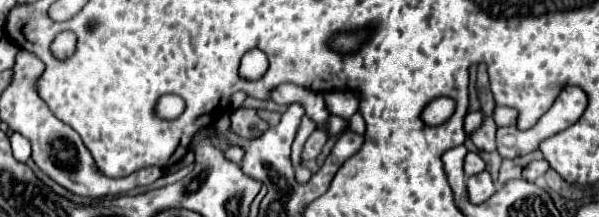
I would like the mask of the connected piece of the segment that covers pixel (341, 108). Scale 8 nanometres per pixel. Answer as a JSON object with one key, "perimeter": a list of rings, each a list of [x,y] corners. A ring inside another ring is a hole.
{"perimeter":[[[334,89],[323,93],[326,107],[332,115],[352,117],[358,111],[358,99],[352,90]]]}

